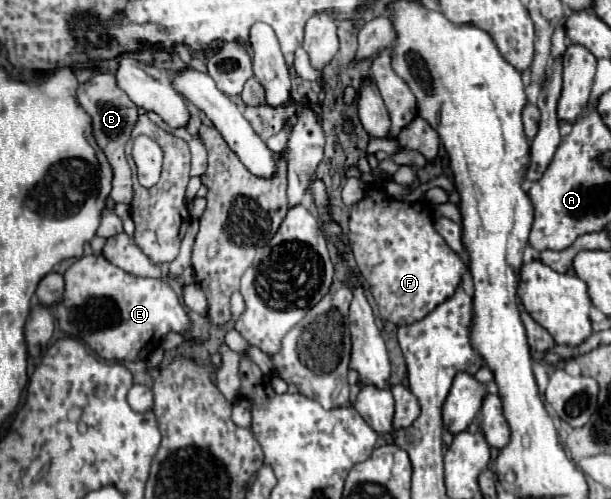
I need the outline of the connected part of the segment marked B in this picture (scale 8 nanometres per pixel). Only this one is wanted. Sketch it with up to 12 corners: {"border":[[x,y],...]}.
{"border":[[113,74],[77,88],[91,134],[113,168],[97,236],[123,232],[115,206],[133,200],[125,144],[139,108]]}

